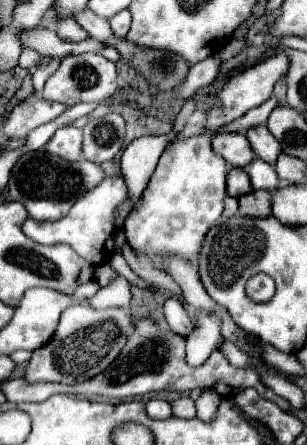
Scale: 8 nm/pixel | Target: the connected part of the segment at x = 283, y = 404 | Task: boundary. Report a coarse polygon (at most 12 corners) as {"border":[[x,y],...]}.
{"border":[[139,318],[105,372],[63,394],[131,398],[159,390],[255,388],[291,412],[255,370],[219,350],[185,362],[185,338]]}

